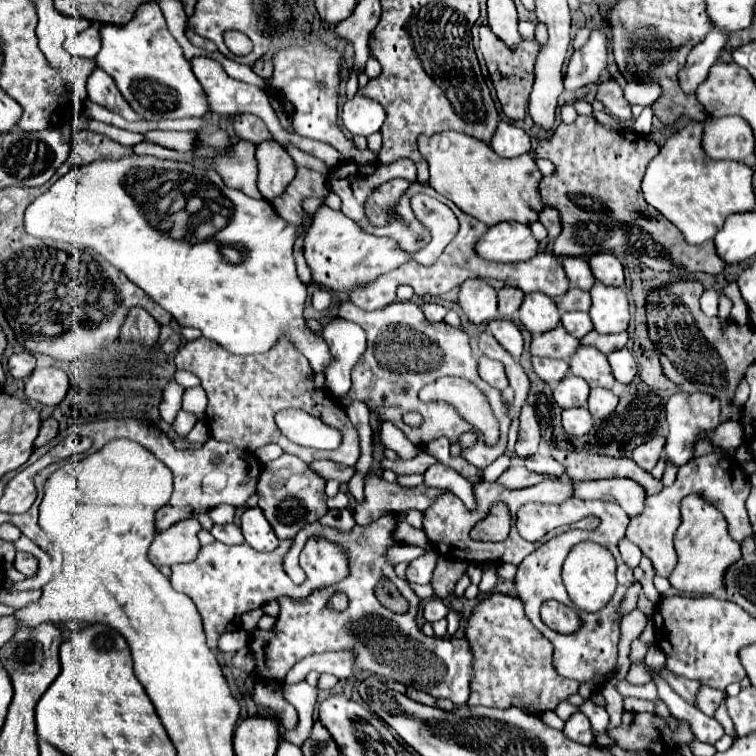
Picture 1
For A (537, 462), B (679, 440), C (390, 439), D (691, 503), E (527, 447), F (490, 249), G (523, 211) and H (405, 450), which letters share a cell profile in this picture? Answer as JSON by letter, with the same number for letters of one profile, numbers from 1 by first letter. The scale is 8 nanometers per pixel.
{"A":1,"B":2,"C":3,"D":4,"E":5,"F":6,"G":7,"H":3}

